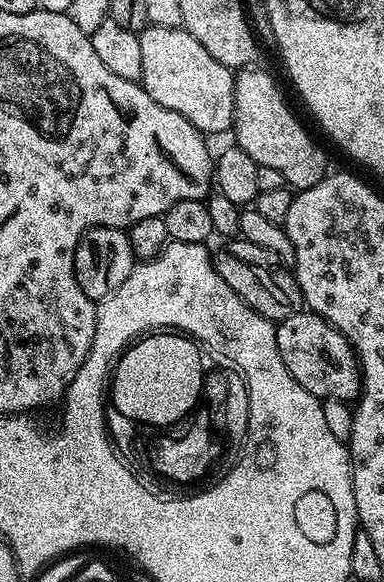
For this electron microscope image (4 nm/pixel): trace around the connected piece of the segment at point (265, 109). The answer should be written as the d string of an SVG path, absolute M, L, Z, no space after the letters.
M249 66L235 73L234 86L234 133L235 147L246 150L256 164L282 170L285 185L299 190L309 188L330 171L328 156L316 145L316 140L300 125L298 117L292 113L286 97L280 93L276 80L260 66Z

